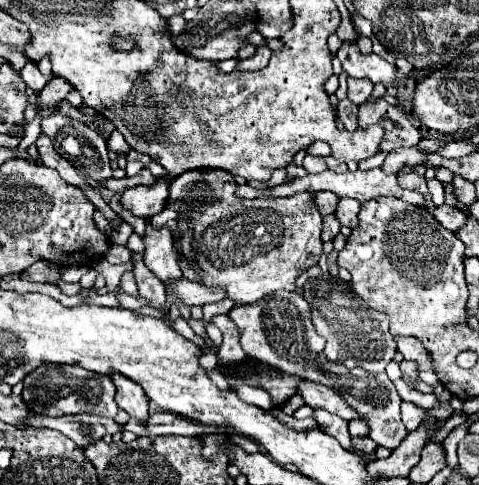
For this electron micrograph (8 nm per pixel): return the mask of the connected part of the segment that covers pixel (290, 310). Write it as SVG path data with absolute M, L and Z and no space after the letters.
M278 290L274 294L264 296L254 304L240 304L230 310L230 320L240 330L240 344L246 356L260 360L272 368L278 368L286 374L296 374L304 380L322 382L332 386L344 400L358 410L370 426L370 438L386 448L396 448L402 438L408 434L400 420L400 396L392 384L392 380L382 374L372 374L362 368L348 370L342 364L326 362L322 352L322 336L316 332L310 318L310 304L298 294L288 290Z

